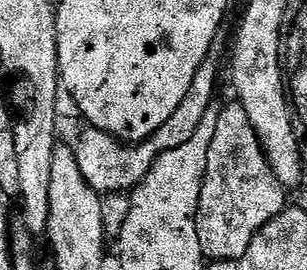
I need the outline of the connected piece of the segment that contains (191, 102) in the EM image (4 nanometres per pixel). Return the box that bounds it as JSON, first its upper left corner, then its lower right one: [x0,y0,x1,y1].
[76,40,228,196]

